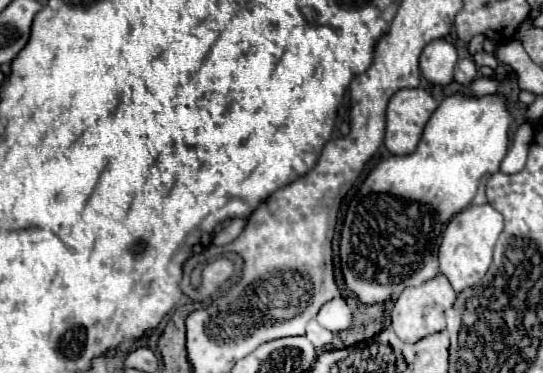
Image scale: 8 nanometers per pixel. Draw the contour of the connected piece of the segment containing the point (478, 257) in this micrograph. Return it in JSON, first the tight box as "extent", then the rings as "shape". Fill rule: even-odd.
{"extent":[438,203,504,293],"shape":[[[488,203],[472,205],[450,219],[438,249],[438,261],[440,261],[440,273],[448,277],[456,293],[476,285],[484,277],[484,273],[492,263],[492,249],[498,235],[502,233],[502,227],[504,227],[502,215]]]}

